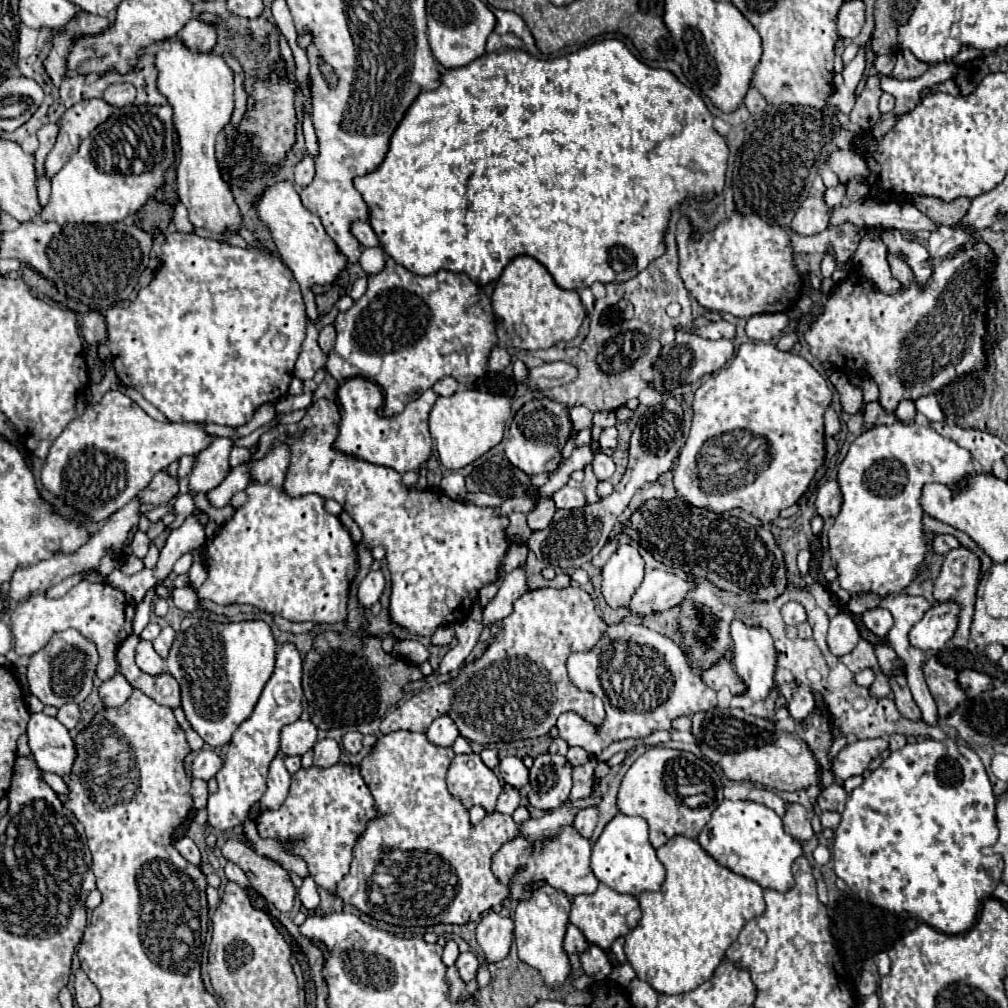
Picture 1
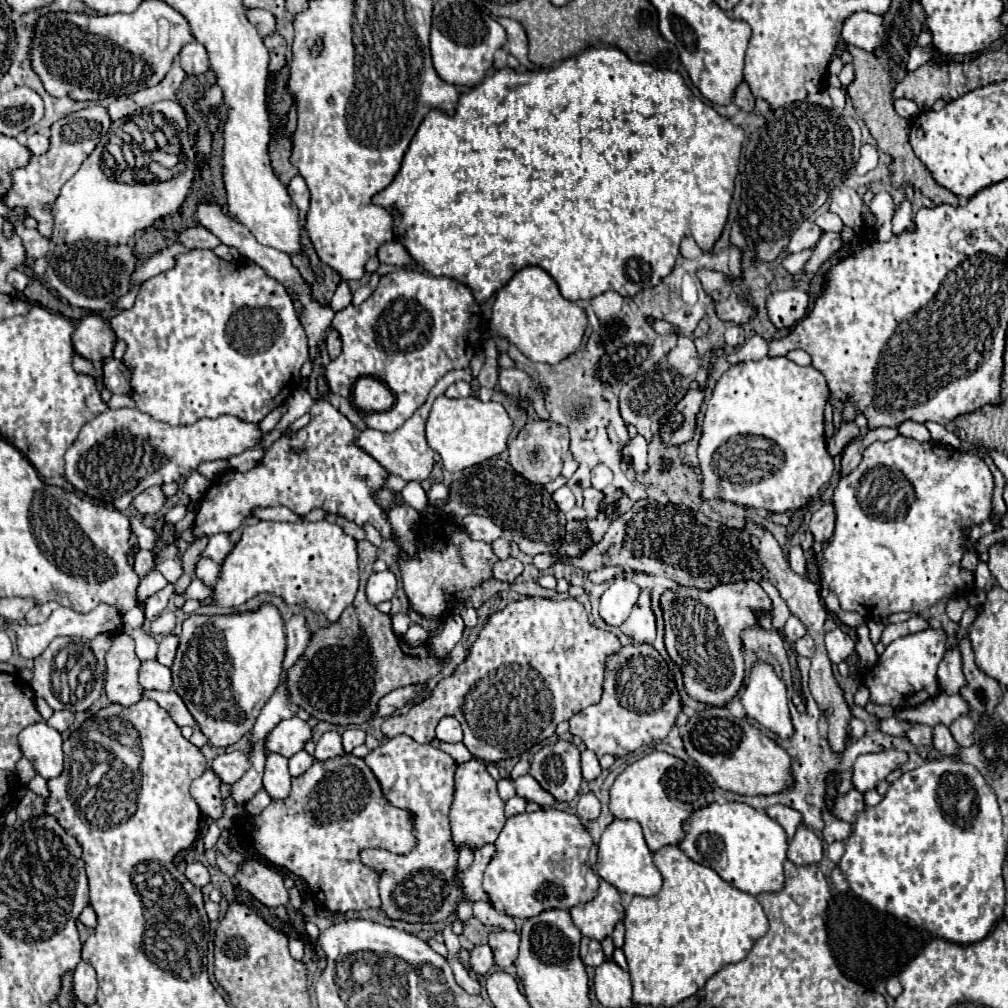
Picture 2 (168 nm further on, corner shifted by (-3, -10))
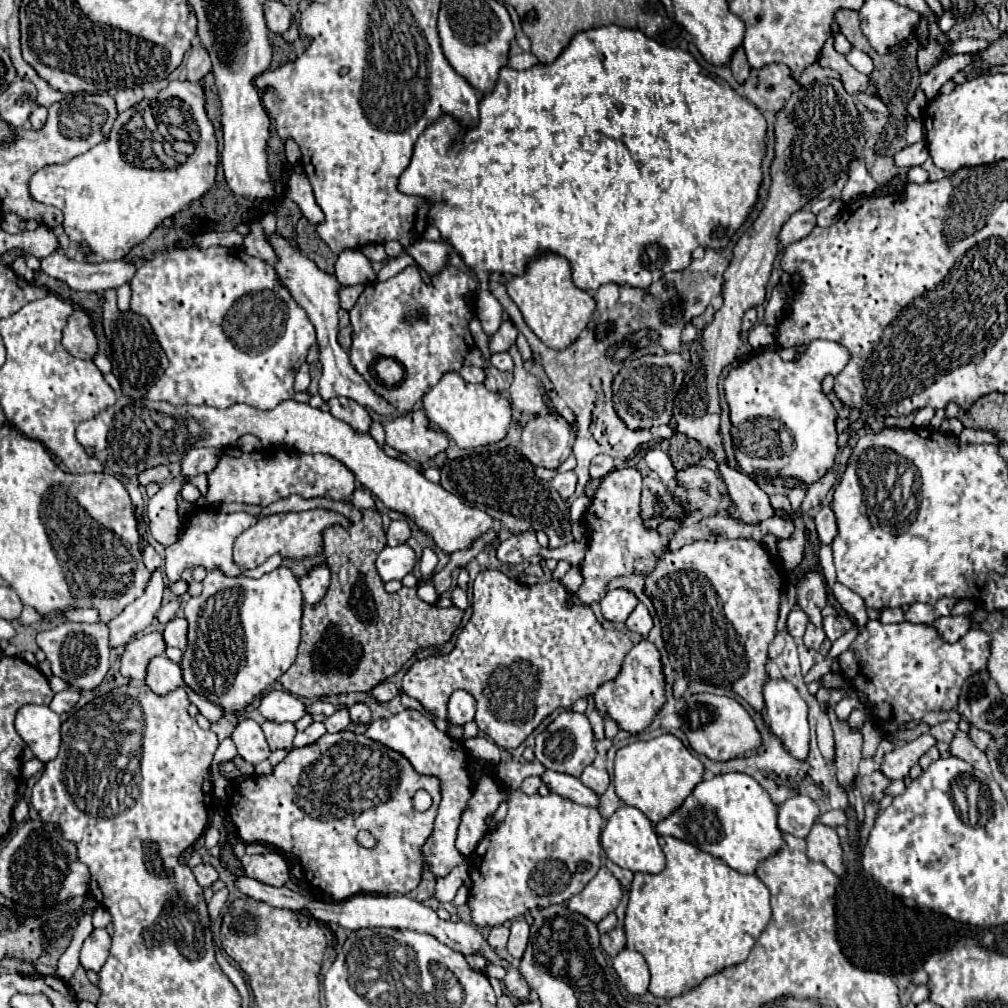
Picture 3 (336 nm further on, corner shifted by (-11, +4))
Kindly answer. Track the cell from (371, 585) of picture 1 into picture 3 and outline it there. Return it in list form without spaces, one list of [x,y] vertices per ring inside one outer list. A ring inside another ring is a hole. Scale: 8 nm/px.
[[[399,544],[395,548],[385,546],[377,558],[377,570],[383,582],[403,580],[405,574],[413,570],[417,556],[409,544]]]

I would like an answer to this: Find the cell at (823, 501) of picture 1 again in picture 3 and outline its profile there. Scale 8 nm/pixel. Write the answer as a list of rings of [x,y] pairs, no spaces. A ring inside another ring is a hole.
[[[823,506],[815,514],[815,524],[817,524],[817,534],[819,534],[821,544],[831,544],[833,538],[837,536],[837,522],[835,522],[835,514],[829,506]]]

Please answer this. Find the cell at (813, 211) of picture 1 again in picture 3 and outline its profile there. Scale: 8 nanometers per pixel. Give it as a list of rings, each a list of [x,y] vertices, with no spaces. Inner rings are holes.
[[[803,210],[795,212],[795,214],[785,222],[785,226],[781,228],[781,232],[779,232],[779,236],[777,236],[779,246],[785,248],[785,246],[789,246],[789,244],[793,244],[793,242],[803,240],[803,238],[813,230],[813,226],[815,226],[815,214],[813,214],[813,212],[803,212]]]

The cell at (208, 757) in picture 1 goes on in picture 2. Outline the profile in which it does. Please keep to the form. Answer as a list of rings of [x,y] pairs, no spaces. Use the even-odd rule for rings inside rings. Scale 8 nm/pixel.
[[[243,752],[221,754],[211,762],[211,770],[219,776],[223,784],[237,782],[245,774],[245,768],[249,768],[249,762],[245,760]]]

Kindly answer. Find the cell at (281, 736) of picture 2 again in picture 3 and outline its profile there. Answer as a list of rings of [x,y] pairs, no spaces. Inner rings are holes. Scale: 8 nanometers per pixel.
[[[267,690],[259,698],[257,710],[271,722],[297,722],[305,714],[305,704],[285,690]]]

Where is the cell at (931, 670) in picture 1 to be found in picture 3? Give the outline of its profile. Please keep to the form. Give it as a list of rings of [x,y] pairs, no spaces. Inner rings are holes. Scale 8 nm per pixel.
[[[971,726],[969,736],[971,736],[973,744],[975,744],[979,750],[983,750],[983,752],[987,750],[987,746],[989,746],[989,742],[991,742],[991,736],[989,736],[989,734],[985,734],[983,730],[977,730],[977,728],[973,728],[973,726]]]

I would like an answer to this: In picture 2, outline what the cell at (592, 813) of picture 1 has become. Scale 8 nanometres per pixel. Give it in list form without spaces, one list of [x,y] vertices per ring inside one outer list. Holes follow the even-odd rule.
[[[587,792],[579,798],[579,804],[577,804],[577,814],[581,820],[585,822],[591,822],[591,820],[597,820],[599,814],[601,814],[601,804],[599,800],[595,798],[595,794]]]

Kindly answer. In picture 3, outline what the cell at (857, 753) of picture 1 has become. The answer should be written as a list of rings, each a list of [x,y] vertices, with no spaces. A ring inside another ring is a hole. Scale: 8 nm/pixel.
[[[923,734],[915,738],[913,742],[907,742],[893,752],[885,754],[885,760],[881,764],[881,772],[891,780],[903,780],[909,776],[909,770],[919,764],[919,758],[935,746],[935,738],[931,734]]]

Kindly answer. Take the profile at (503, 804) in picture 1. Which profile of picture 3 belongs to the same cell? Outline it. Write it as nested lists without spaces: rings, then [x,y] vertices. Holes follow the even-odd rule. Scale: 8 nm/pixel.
[[[529,776],[529,778],[525,778],[525,780],[523,780],[521,790],[523,790],[525,794],[537,794],[537,790],[539,790],[539,786],[541,786],[541,784],[543,784],[541,776]]]

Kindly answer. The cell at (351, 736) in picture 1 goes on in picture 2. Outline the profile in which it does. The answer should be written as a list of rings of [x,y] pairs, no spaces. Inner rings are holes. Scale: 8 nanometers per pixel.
[[[353,728],[353,730],[343,732],[343,748],[345,748],[347,754],[351,754],[353,748],[355,746],[361,746],[361,744],[365,744],[365,732],[363,730]]]

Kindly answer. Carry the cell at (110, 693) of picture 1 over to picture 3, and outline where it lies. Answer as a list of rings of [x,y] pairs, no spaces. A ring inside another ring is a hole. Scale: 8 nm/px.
[[[149,632],[133,638],[121,656],[121,674],[133,680],[145,680],[145,668],[151,658],[165,654],[165,640],[161,632]]]

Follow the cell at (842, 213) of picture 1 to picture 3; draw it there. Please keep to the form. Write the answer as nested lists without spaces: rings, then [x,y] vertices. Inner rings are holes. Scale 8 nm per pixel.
[[[917,142],[917,144],[911,144],[907,146],[905,150],[897,152],[895,154],[895,164],[897,166],[923,166],[923,162],[929,158],[929,152],[927,152],[927,144],[925,142]]]

